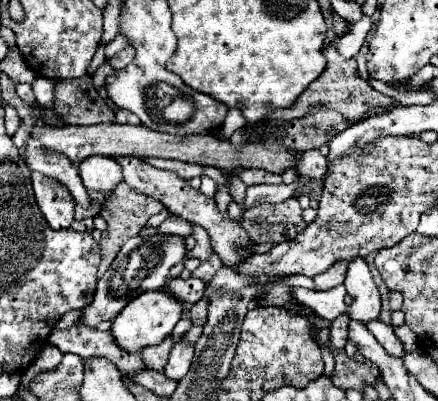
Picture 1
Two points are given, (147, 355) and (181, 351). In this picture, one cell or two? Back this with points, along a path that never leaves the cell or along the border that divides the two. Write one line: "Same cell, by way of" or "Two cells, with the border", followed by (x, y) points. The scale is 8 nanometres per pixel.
Two cells, with the border (163, 372), (163, 369), (167, 364), (173, 343)

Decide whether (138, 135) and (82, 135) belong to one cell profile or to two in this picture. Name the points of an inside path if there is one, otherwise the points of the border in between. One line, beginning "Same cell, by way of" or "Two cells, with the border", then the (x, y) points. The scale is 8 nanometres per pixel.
Same cell, by way of (110, 134)

